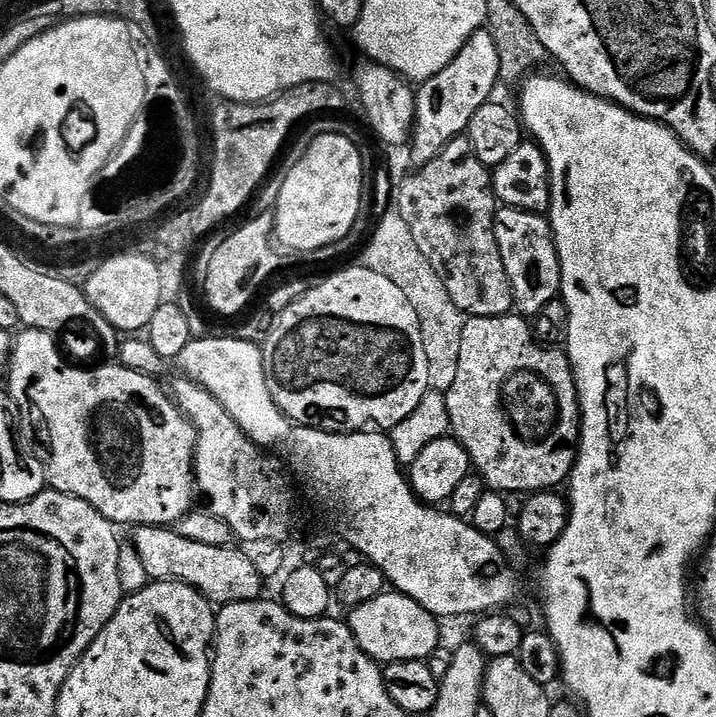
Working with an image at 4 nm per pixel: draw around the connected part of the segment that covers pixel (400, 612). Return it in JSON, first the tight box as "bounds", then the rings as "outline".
{"bounds":[346,590,442,665],"outline":[[[395,590],[375,596],[370,602],[351,609],[347,615],[346,623],[352,629],[358,646],[367,656],[385,665],[397,664],[400,660],[427,661],[442,644],[437,617]]]}

